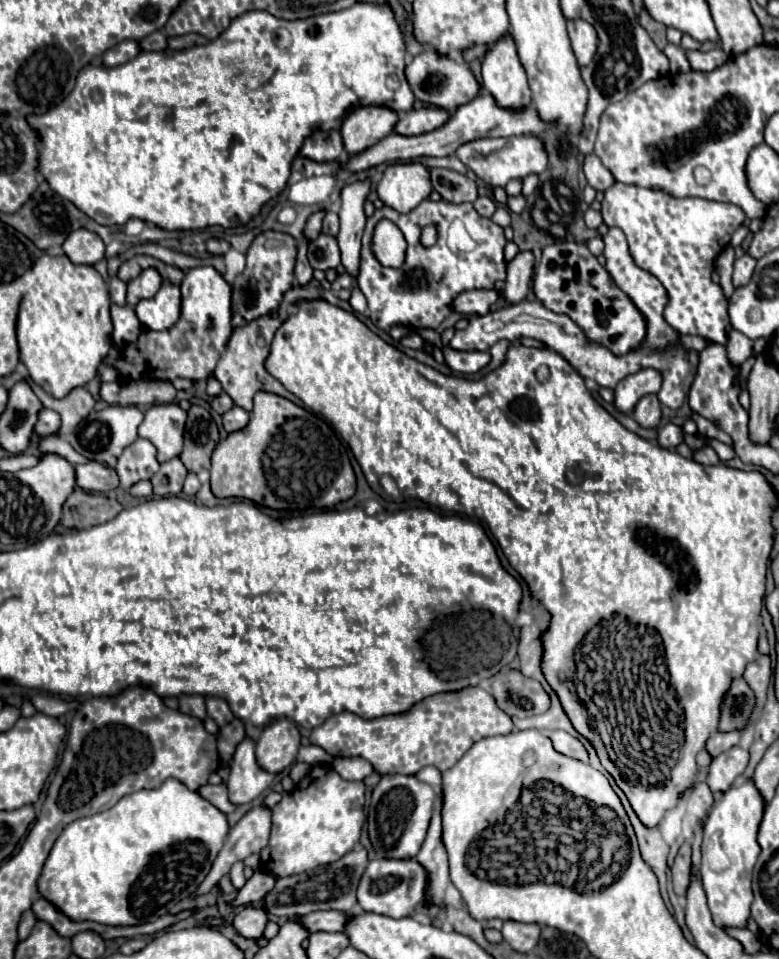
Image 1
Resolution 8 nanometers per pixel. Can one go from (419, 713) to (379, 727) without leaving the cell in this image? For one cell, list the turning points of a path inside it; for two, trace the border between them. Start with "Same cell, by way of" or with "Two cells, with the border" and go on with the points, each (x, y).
Same cell, by way of (399, 720)

